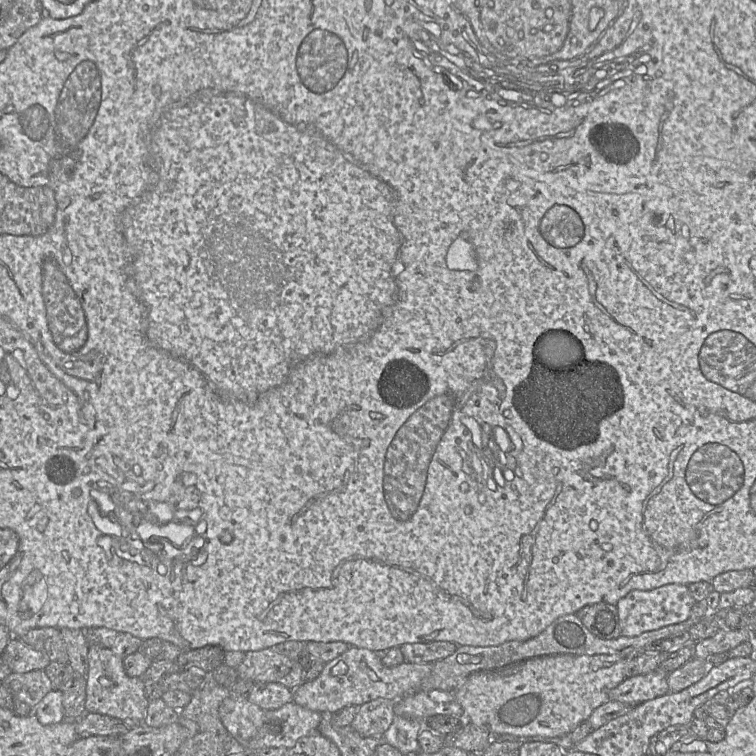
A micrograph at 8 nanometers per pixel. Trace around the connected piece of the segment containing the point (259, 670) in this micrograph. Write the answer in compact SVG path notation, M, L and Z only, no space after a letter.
M272 648L245 652L244 660L236 670L242 679L253 683L280 683L291 691L303 683L303 667L300 662Z

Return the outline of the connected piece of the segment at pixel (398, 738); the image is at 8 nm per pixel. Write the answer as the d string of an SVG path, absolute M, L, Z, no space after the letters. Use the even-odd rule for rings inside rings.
M394 714L393 722L383 735L383 741L397 748L402 754L420 751L418 734L421 720L413 720Z

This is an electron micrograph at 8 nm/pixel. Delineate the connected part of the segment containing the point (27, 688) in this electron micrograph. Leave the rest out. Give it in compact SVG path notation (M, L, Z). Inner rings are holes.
M44 670L26 673L11 672L2 682L21 702L35 708L42 698L52 690L52 685Z

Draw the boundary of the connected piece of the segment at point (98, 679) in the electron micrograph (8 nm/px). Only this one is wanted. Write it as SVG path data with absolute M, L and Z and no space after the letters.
M89 645L88 670L85 678L86 712L107 715L134 725L144 722L149 701L145 696L143 678L128 676L120 656L101 645Z

